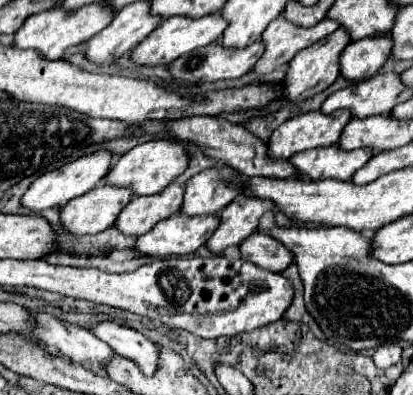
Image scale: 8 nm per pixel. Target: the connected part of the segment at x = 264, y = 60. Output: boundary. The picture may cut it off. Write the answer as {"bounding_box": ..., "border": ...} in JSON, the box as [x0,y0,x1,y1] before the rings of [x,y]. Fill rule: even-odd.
{"bounding_box":[255,16,339,74],"border":[[[277,16],[263,32],[261,40],[265,42],[265,54],[257,62],[255,72],[265,74],[281,64],[291,62],[299,50],[311,46],[317,40],[327,38],[337,28],[339,24],[335,24],[335,20],[331,18],[321,20],[319,24],[315,24],[315,28],[299,28],[289,20],[283,20],[283,16]]]}

